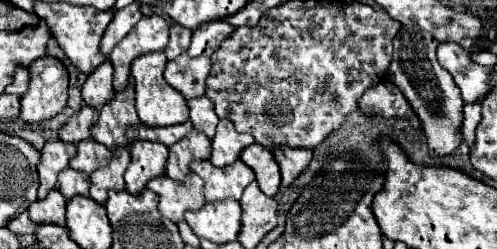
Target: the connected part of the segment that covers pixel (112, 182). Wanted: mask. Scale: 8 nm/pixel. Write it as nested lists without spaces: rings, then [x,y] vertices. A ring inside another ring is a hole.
[[[115,148],[115,152],[111,152],[111,162],[103,168],[97,168],[95,172],[91,172],[89,176],[89,196],[95,198],[99,204],[107,202],[107,192],[109,190],[123,190],[125,188],[125,180],[123,174],[131,162],[129,150],[127,148]]]

